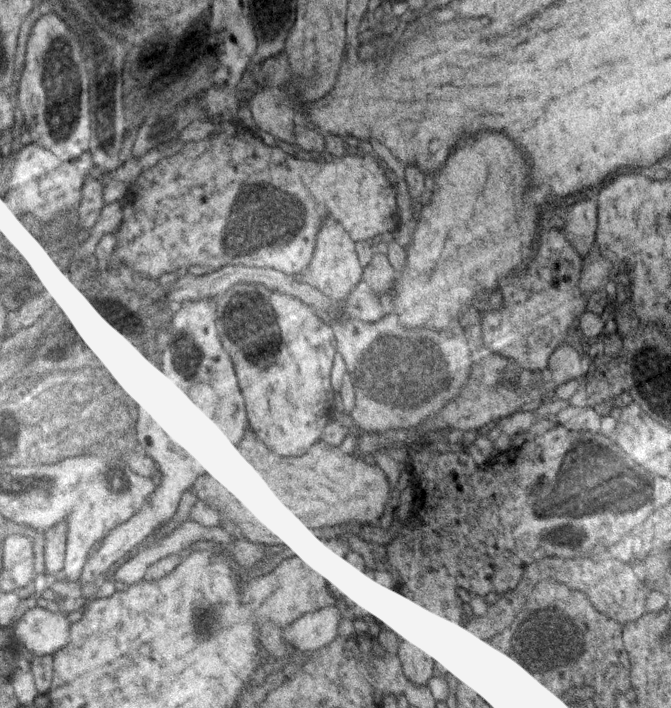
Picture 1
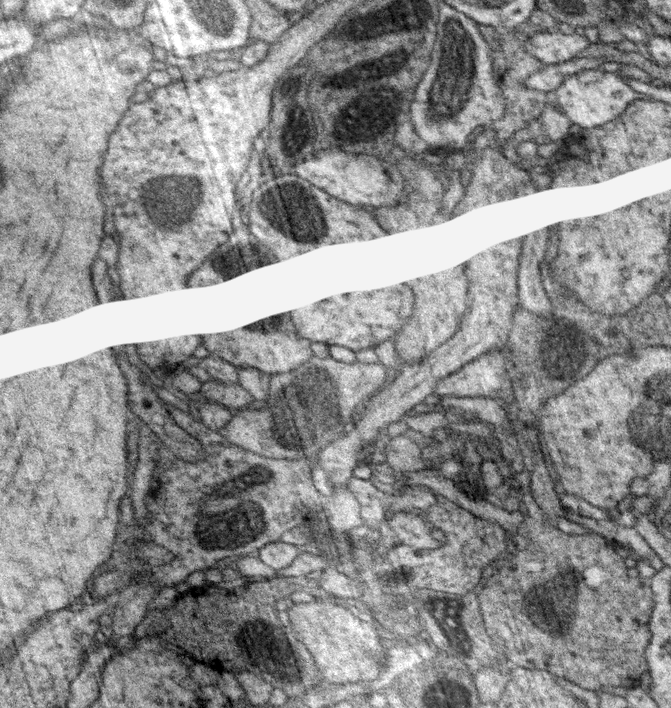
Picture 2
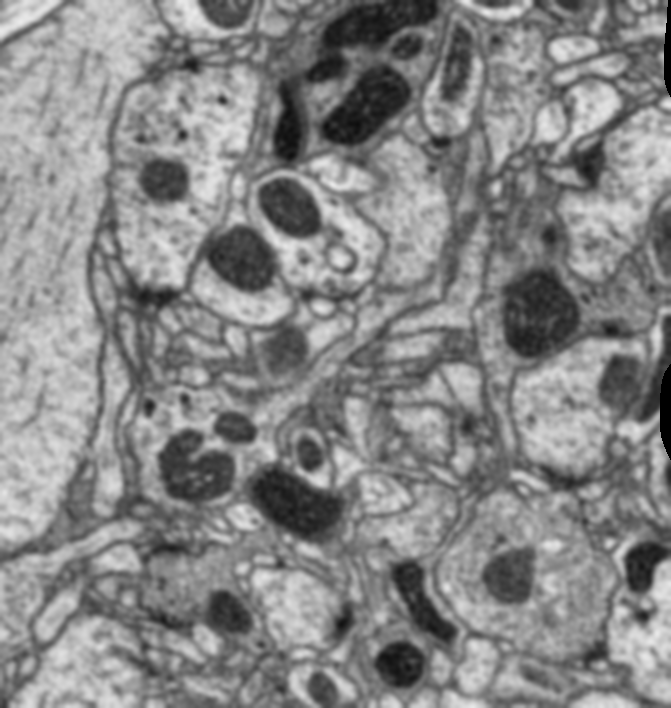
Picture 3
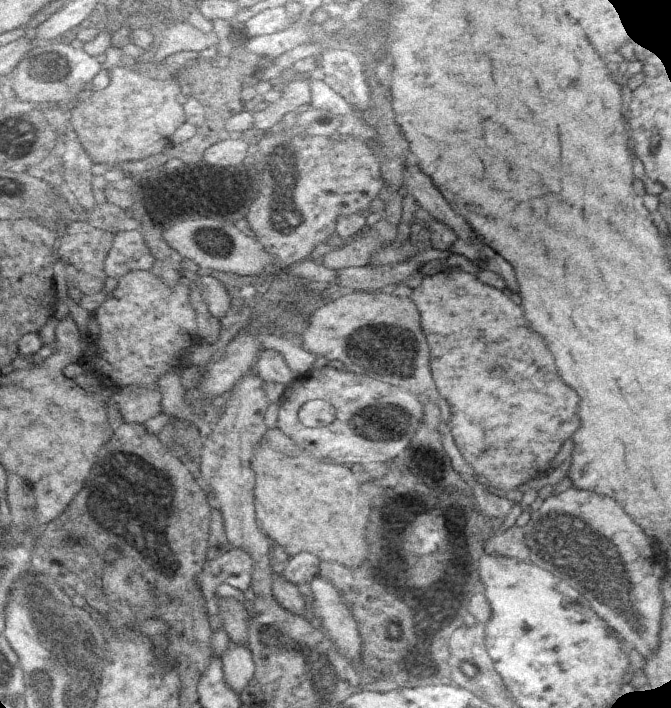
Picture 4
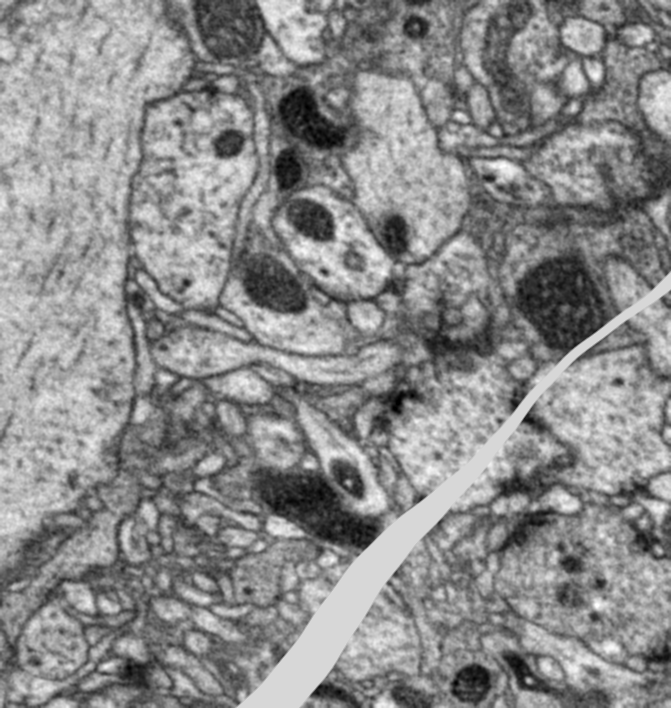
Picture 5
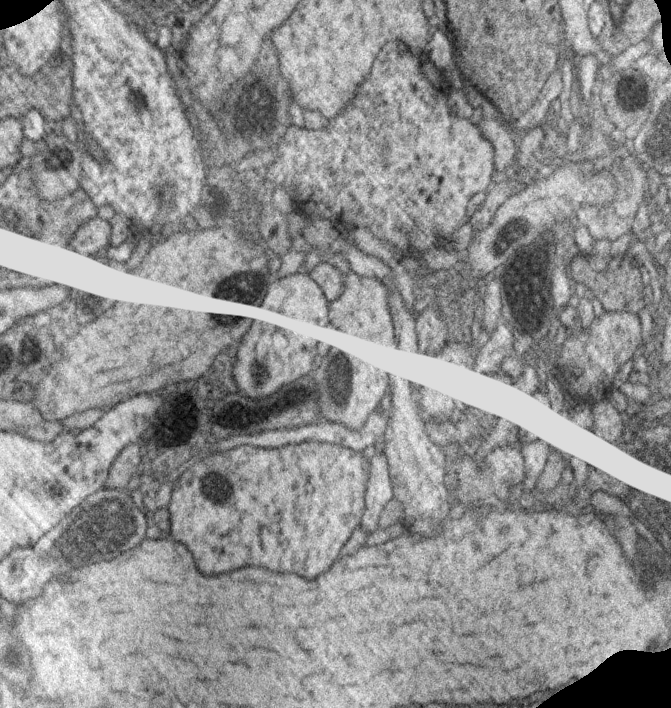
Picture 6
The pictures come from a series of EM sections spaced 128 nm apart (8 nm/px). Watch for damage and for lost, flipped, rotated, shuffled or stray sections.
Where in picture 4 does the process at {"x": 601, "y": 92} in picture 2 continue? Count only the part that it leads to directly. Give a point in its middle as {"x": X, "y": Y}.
{"x": 218, "y": 699}

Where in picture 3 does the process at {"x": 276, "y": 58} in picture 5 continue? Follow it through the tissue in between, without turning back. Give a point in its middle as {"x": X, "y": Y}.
{"x": 271, "y": 24}

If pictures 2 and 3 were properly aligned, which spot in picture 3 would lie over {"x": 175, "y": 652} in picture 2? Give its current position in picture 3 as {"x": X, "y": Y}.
{"x": 141, "y": 613}

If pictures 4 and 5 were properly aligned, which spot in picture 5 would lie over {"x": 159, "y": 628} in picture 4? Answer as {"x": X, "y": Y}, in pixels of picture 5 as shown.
{"x": 616, "y": 181}

